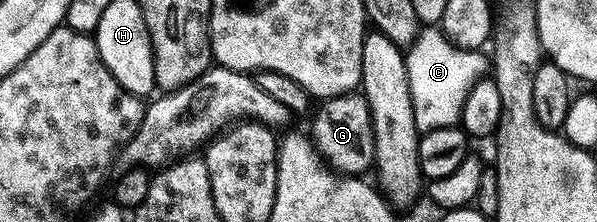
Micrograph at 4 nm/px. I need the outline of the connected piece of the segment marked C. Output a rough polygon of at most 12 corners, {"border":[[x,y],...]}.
{"border":[[428,26],[407,49],[414,122],[451,128],[485,53]]}

